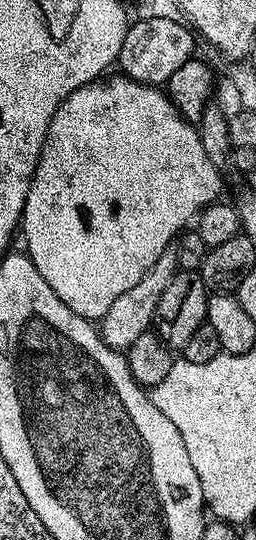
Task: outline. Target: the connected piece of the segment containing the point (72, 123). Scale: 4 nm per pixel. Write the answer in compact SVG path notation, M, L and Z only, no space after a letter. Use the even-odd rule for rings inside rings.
M123 74L115 75L80 85L78 90L74 90L64 99L62 106L58 106L56 116L50 118L50 130L46 130L40 161L32 175L22 217L22 236L24 232L25 244L23 247L34 266L38 266L38 274L46 278L50 290L54 290L54 294L58 294L58 298L62 298L62 302L66 302L66 306L74 310L74 314L93 322L99 322L111 304L121 294L126 294L126 290L131 290L142 279L142 274L146 274L146 270L150 270L150 266L154 266L154 262L158 262L158 258L162 258L162 254L169 251L171 244L168 243L172 239L173 243L195 221L202 208L221 199L216 188L224 184L223 178L220 177L221 169L214 162L210 162L210 154L206 154L206 146L202 146L199 127L193 121L185 120L159 87L140 84Z

